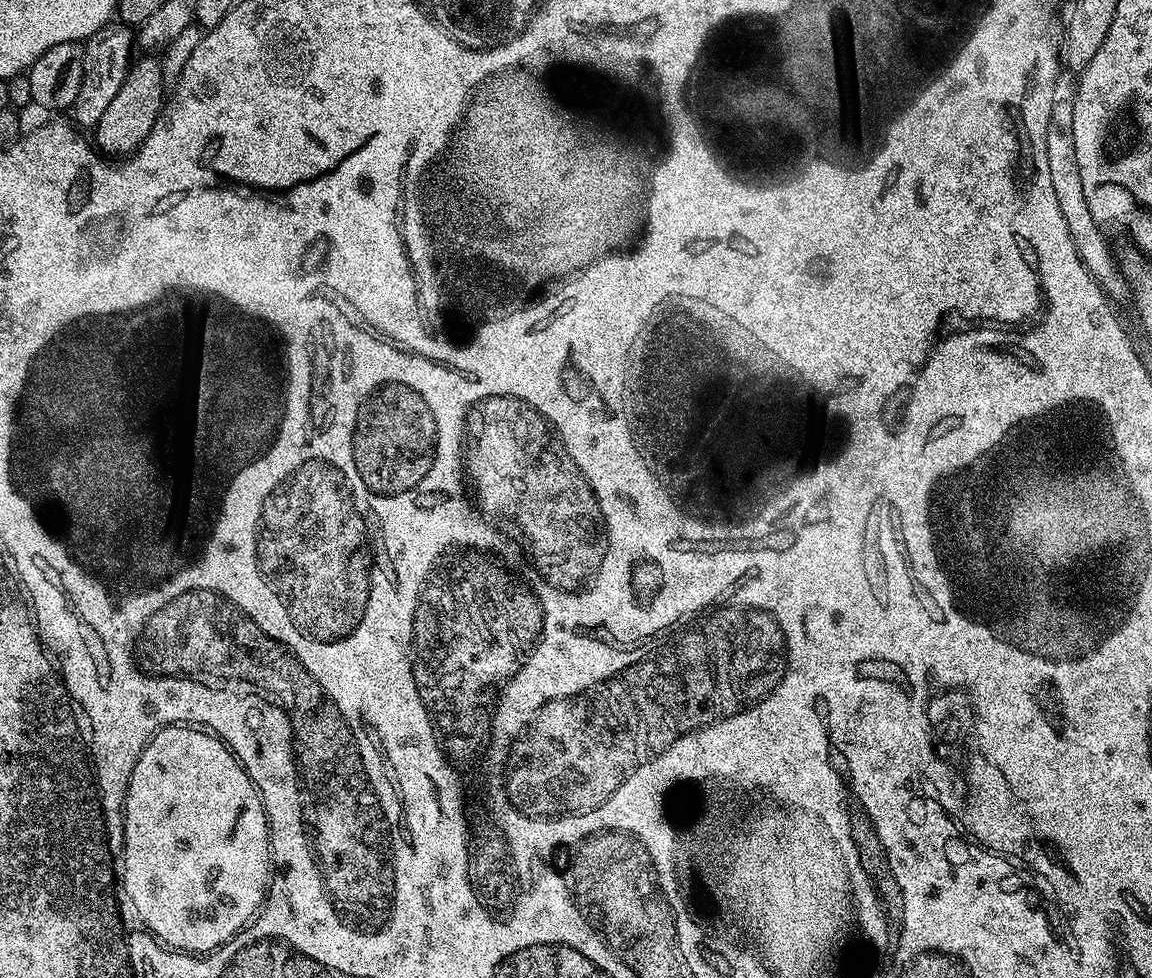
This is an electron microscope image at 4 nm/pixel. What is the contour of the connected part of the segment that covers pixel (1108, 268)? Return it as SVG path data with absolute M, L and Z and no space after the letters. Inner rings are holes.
M1057 97L1051 108L1050 121L1046 130L1046 159L1049 161L1050 182L1057 195L1058 208L1070 230L1071 240L1078 251L1079 260L1086 266L1087 272L1098 282L1101 289L1115 305L1128 304L1131 292L1128 280L1121 273L1119 263L1112 256L1107 240L1104 238L1101 225L1096 223L1090 208L1086 206L1086 196L1082 191L1082 174L1078 165L1078 154L1074 143L1074 110L1073 99Z

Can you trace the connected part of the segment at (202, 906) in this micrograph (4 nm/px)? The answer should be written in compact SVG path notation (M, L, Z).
M169 724L160 729L148 745L142 750L134 770L130 774L128 789L124 795L124 858L122 861L122 892L132 903L135 919L147 928L161 944L189 954L198 954L211 939L234 938L242 926L252 921L252 917L261 911L264 891L270 888L270 845L268 843L268 819L264 813L264 803L260 801L260 792L246 774L236 755L219 736L200 726Z

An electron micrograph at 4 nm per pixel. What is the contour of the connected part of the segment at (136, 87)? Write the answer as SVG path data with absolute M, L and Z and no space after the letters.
M137 59L129 67L124 85L118 89L117 96L111 100L106 114L102 114L102 118L98 118L96 123L94 144L105 157L127 158L139 150L153 135L160 113L164 110L166 85L159 59L139 60Z

